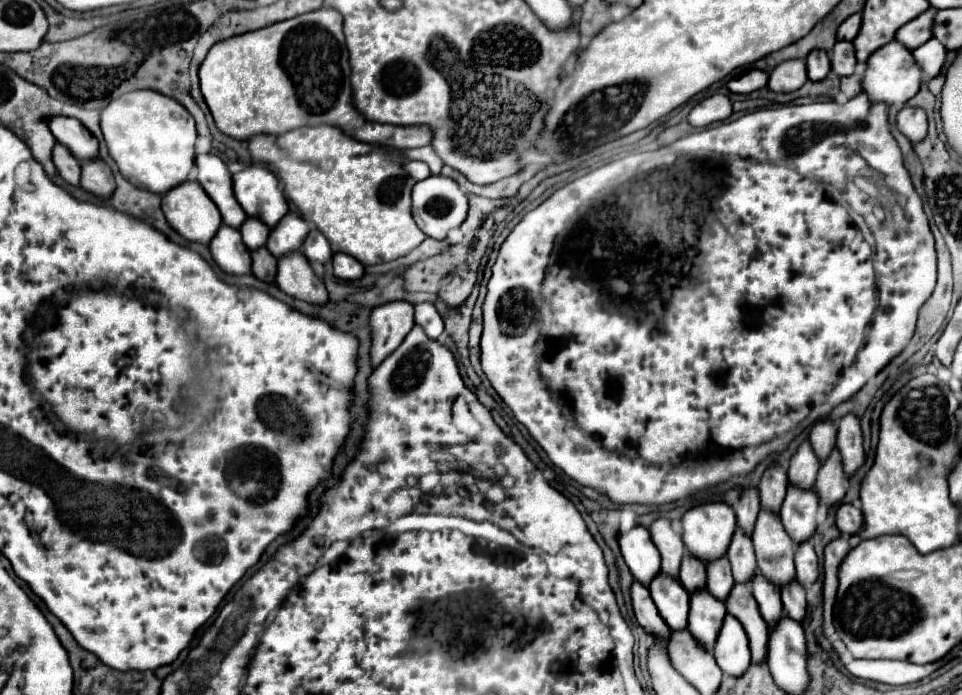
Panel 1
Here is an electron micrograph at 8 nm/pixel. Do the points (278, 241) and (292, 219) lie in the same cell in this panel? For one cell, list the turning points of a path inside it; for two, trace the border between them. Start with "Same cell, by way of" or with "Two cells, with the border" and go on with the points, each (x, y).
Same cell, by way of (282, 230)

